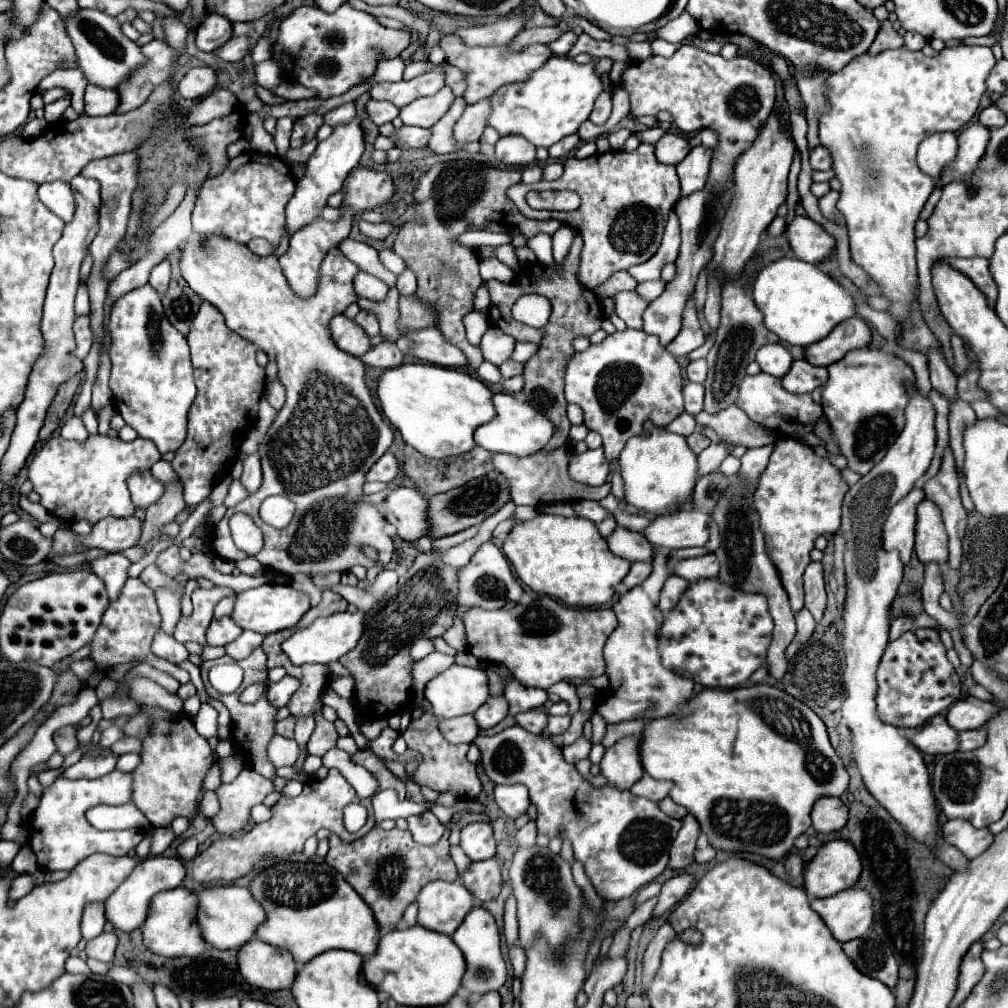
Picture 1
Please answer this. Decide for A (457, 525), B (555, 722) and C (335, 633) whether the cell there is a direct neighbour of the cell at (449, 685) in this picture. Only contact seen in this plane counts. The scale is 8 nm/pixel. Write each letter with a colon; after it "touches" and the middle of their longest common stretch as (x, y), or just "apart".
A: apart
B: apart
C: apart

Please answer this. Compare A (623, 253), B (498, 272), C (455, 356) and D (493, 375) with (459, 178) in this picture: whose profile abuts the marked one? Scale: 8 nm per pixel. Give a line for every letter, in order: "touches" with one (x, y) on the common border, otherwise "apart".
A: touches (521, 212)
B: touches (479, 271)
C: touches (453, 345)
D: touches (479, 366)

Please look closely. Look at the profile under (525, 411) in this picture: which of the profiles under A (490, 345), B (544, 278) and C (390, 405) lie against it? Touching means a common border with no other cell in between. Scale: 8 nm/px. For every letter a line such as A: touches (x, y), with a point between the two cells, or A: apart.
A: apart
B: touches (542, 414)
C: touches (487, 422)

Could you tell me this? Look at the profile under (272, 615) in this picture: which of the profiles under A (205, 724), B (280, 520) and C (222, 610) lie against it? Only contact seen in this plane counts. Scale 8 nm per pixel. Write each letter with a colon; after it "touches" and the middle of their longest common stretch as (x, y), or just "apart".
A: apart
B: apart
C: touches (233, 605)

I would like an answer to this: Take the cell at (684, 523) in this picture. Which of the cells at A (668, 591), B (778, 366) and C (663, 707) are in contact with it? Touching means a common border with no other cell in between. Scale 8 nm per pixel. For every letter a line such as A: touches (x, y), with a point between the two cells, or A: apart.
A: apart
B: apart
C: touches (661, 548)

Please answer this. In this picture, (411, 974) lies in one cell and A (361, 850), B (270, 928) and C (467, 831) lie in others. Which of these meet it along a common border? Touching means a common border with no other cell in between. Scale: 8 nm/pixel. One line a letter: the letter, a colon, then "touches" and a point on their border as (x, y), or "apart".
A: touches (390, 930)
B: touches (376, 947)
C: apart

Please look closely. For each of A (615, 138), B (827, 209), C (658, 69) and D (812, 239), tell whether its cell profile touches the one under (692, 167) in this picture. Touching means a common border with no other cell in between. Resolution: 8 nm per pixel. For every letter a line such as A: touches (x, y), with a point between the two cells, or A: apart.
A: apart
B: apart
C: touches (705, 180)
D: apart

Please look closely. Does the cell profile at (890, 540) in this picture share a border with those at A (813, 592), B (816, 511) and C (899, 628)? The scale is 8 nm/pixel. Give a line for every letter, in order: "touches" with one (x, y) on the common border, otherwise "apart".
A: apart
B: apart
C: apart

